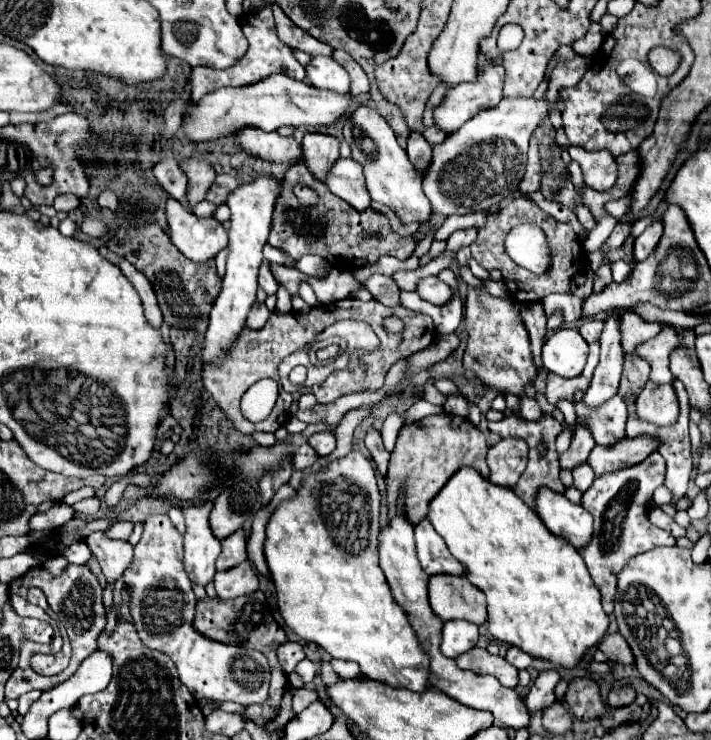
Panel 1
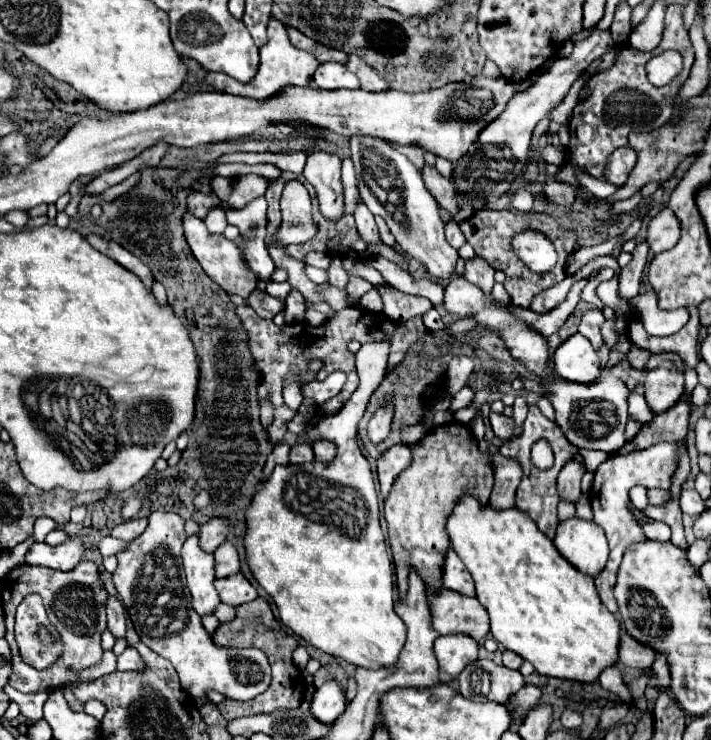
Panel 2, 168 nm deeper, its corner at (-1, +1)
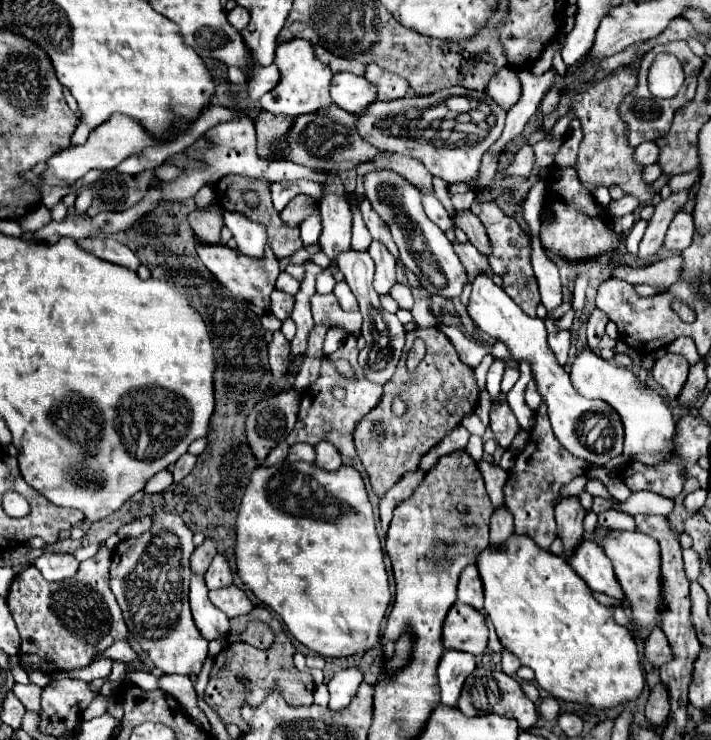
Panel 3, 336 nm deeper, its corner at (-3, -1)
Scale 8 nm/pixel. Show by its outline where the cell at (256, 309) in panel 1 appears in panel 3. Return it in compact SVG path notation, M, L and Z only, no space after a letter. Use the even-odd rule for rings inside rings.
M273 290L273 294L271 294L271 304L269 304L269 312L277 318L277 320L285 320L285 318L289 318L289 314L291 314L291 310L293 310L293 296L289 296L289 294L283 294L283 292L279 292L279 290Z

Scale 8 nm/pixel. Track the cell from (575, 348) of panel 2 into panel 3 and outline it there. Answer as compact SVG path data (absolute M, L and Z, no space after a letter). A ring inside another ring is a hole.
M585 348L571 364L571 382L585 398L601 398L609 402L621 416L625 426L625 450L633 460L643 464L657 464L671 454L671 438L675 434L675 418L667 400L655 390L645 388L629 368L605 362L599 354Z

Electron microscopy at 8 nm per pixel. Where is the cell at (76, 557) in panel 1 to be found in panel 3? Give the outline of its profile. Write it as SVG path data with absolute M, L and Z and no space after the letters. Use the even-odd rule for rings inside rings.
M45 552L33 560L33 566L43 574L45 580L65 580L77 574L79 562L73 554Z

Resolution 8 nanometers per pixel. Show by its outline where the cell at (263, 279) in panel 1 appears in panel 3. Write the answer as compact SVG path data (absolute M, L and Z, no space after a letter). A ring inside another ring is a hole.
M225 212L225 226L233 232L237 250L251 258L263 258L267 246L267 230L259 222L249 220L239 212Z

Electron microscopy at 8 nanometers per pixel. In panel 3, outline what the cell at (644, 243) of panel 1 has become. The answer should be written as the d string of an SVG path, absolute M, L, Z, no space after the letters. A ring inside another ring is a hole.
M677 212L673 222L669 224L663 246L671 252L681 252L691 244L691 238L693 238L693 216L687 212Z

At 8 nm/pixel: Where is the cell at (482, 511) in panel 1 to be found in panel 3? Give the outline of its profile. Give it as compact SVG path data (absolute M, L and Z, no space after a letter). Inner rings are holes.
M511 534L505 544L487 546L475 560L475 566L483 580L485 614L493 622L503 648L513 652L521 660L521 664L529 666L535 672L539 686L553 698L579 702L599 710L613 708L637 698L643 690L645 680L639 664L639 652L633 638L629 636L629 630L613 622L613 616L603 604L593 598L591 590L599 590L611 598L617 598L619 602L623 602L623 590L613 574L613 566L607 554L601 550L601 546L597 546L597 542L583 540L581 546L577 546L577 550L573 550L573 554L567 558L567 562L563 560L563 556L541 550L533 542L533 538L527 538L527 534Z

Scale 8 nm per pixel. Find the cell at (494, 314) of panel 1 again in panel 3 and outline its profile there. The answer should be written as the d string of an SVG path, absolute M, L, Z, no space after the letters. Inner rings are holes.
M455 242L453 246L455 246L457 256L461 258L461 264L465 266L465 270L467 270L467 274L469 274L469 280L477 278L479 272L485 272L485 274L487 274L487 272L491 270L487 258L485 258L473 244L469 244L469 242L459 244L459 242Z

